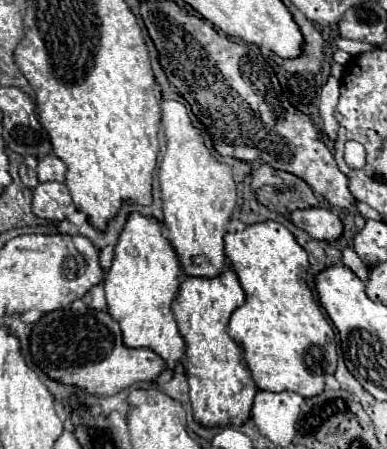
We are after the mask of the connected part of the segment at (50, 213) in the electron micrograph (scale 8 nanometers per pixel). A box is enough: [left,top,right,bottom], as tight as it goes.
[31,182,75,222]

